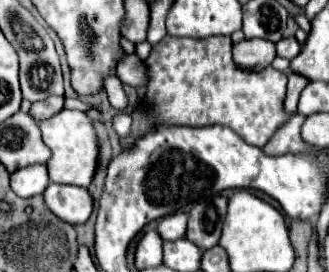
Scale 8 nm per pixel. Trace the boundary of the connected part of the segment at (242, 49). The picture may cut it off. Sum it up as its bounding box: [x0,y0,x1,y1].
[234,40,276,70]

